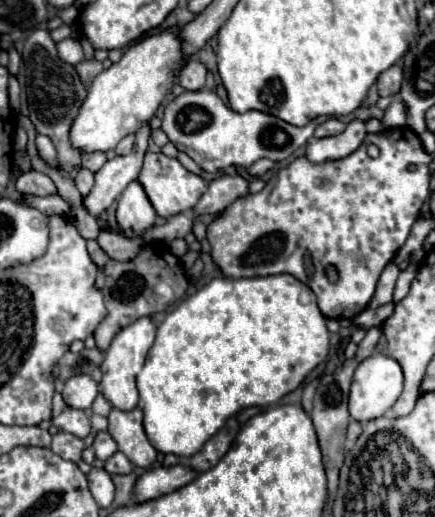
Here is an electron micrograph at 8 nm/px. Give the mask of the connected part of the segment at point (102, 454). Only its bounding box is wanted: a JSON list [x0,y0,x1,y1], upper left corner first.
[92,430,118,460]

